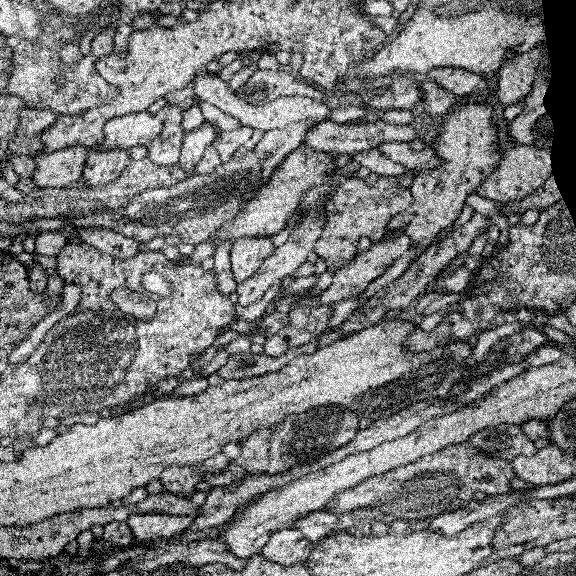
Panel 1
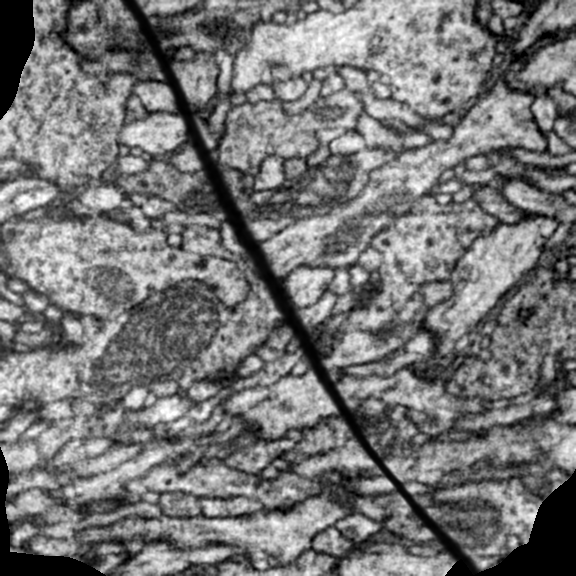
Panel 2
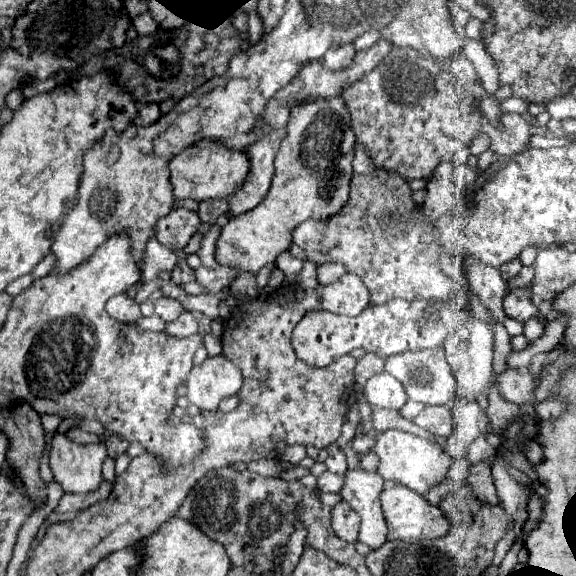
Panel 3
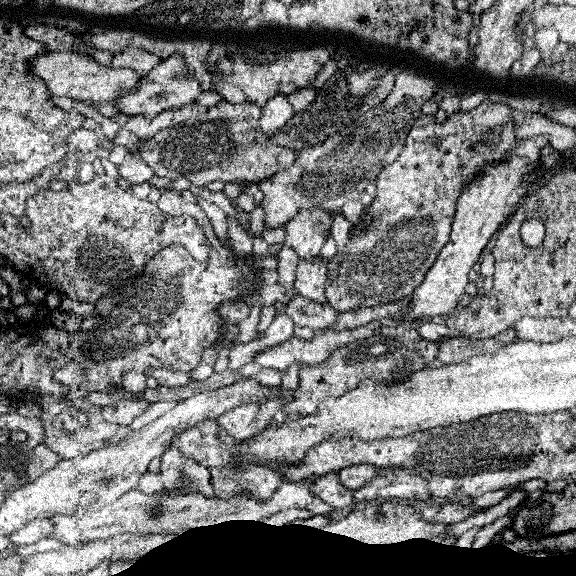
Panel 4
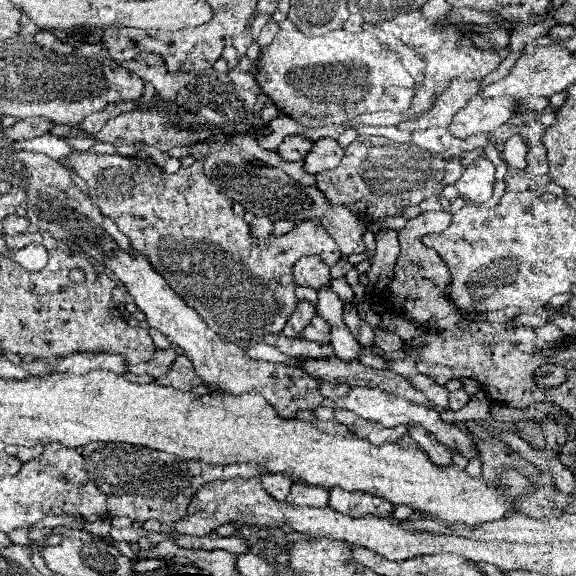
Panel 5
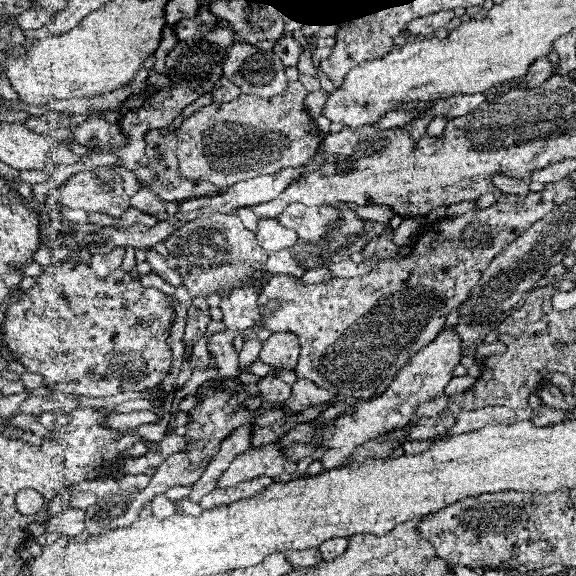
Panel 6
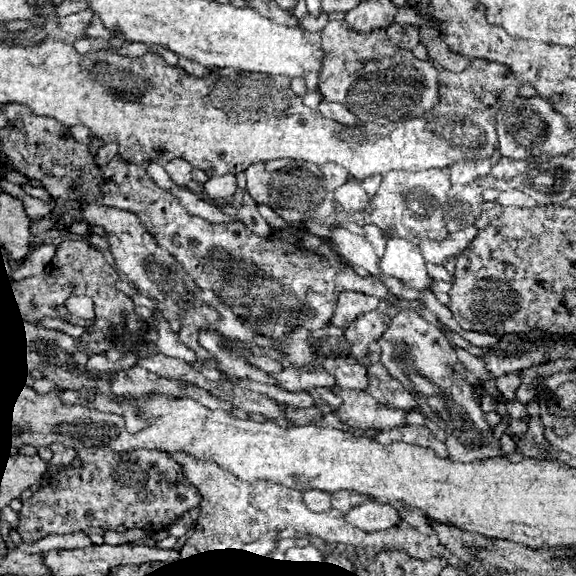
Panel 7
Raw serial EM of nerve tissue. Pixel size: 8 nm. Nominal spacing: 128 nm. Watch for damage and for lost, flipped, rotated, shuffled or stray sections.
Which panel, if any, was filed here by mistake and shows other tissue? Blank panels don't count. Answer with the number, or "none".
3

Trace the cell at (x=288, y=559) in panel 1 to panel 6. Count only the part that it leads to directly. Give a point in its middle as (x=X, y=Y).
(x=312, y=557)

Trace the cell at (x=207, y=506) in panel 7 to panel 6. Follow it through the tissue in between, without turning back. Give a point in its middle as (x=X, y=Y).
(x=404, y=561)

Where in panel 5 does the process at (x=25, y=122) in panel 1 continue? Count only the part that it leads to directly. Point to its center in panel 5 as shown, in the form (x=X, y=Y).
(x=457, y=93)

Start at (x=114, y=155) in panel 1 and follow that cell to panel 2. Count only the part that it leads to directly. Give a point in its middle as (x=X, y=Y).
(x=190, y=159)

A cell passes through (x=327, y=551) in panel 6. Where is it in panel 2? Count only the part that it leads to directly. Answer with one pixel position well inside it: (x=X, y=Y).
(x=356, y=527)

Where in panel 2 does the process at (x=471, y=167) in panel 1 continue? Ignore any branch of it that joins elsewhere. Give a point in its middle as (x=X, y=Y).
(x=492, y=267)

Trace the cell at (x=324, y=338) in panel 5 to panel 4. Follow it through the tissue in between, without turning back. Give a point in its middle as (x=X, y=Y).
(x=317, y=316)

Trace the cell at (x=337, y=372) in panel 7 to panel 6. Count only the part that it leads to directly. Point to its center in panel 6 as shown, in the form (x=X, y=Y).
(x=306, y=394)

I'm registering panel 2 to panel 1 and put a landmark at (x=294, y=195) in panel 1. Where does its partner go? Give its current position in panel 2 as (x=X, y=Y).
(x=371, y=211)

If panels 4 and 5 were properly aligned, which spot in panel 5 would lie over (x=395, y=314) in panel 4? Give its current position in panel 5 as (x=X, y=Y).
(x=220, y=340)

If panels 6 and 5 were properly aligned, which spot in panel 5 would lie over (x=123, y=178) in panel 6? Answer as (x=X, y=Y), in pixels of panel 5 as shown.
(x=459, y=102)

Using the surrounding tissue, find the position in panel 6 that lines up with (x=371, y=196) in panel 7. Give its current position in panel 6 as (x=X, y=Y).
(x=262, y=248)

